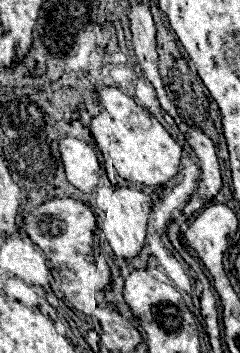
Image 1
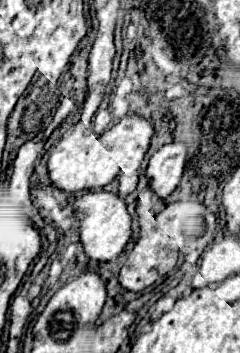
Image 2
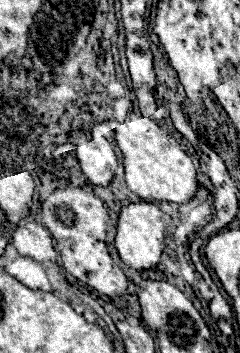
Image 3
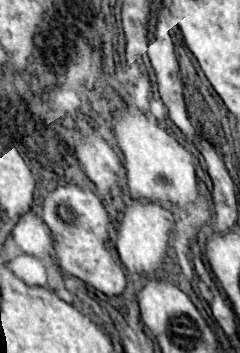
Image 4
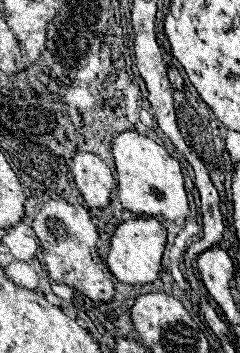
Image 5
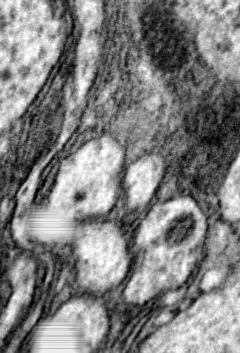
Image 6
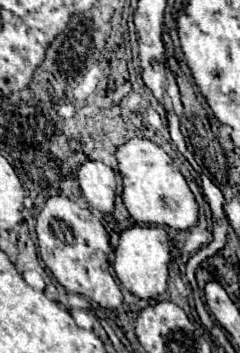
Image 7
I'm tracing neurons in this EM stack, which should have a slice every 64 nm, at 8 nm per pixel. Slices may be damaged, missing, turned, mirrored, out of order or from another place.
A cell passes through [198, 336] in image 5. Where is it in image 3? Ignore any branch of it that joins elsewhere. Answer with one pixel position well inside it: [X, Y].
[186, 341]

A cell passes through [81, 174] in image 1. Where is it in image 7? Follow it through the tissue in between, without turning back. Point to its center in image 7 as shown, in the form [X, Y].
[97, 180]

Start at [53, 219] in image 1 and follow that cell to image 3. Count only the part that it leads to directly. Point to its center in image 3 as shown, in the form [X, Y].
[79, 221]

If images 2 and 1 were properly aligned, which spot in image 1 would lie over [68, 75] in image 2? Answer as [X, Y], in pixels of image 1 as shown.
[178, 52]

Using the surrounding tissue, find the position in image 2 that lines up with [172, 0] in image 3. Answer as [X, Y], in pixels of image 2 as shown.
[64, 6]

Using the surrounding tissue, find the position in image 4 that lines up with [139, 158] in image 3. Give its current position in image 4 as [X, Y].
[138, 154]

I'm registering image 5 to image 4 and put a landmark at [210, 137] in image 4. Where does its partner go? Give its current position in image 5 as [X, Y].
[200, 148]

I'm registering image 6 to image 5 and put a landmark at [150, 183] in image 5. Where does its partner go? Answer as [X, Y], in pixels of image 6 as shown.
[90, 182]

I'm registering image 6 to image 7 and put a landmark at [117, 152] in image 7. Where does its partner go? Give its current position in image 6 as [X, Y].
[119, 154]

